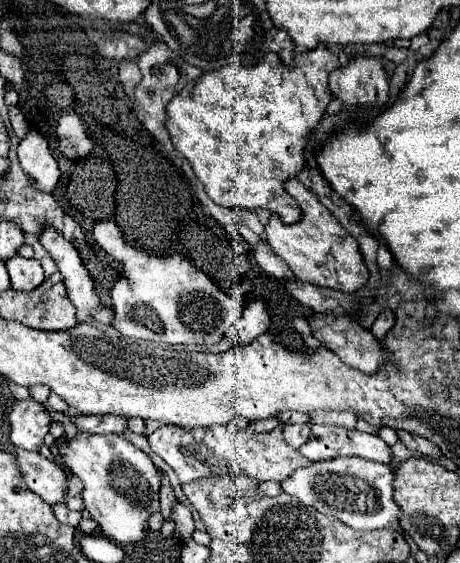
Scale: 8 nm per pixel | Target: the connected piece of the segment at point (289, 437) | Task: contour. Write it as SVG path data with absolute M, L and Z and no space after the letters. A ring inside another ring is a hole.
M286 424L284 438L290 446L300 448L310 438L310 424Z

